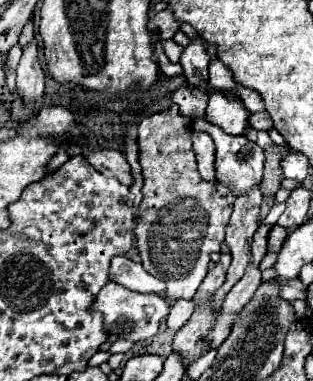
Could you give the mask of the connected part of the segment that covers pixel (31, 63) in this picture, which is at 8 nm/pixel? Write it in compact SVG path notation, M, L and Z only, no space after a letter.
M32 41L24 49L16 73L18 73L18 77L16 77L18 95L24 103L34 103L44 97L44 71L38 61L36 41Z

